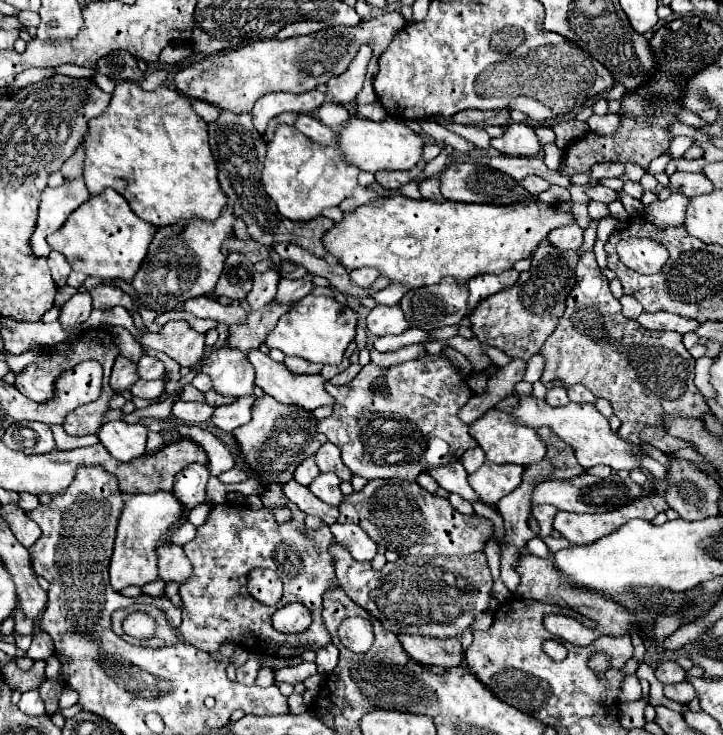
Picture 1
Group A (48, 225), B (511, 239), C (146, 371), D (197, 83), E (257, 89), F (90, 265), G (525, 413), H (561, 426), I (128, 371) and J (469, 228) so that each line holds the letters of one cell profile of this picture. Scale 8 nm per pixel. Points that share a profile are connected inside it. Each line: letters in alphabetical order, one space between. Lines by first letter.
A
B J
C
D E
F
G H
I

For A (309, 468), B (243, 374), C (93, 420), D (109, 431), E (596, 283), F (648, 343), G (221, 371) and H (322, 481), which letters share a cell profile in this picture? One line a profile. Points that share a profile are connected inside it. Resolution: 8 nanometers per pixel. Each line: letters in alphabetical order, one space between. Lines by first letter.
A
B G
C
D
E F
H

